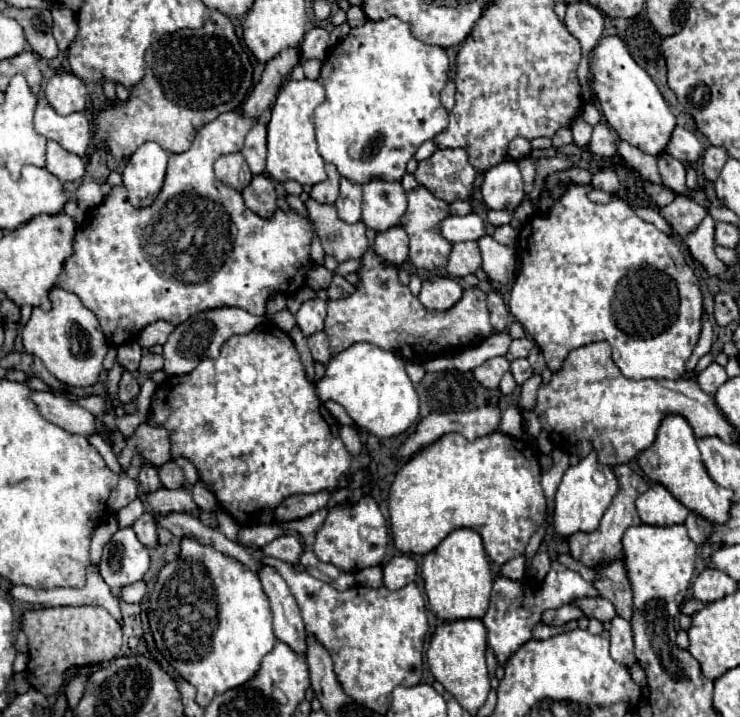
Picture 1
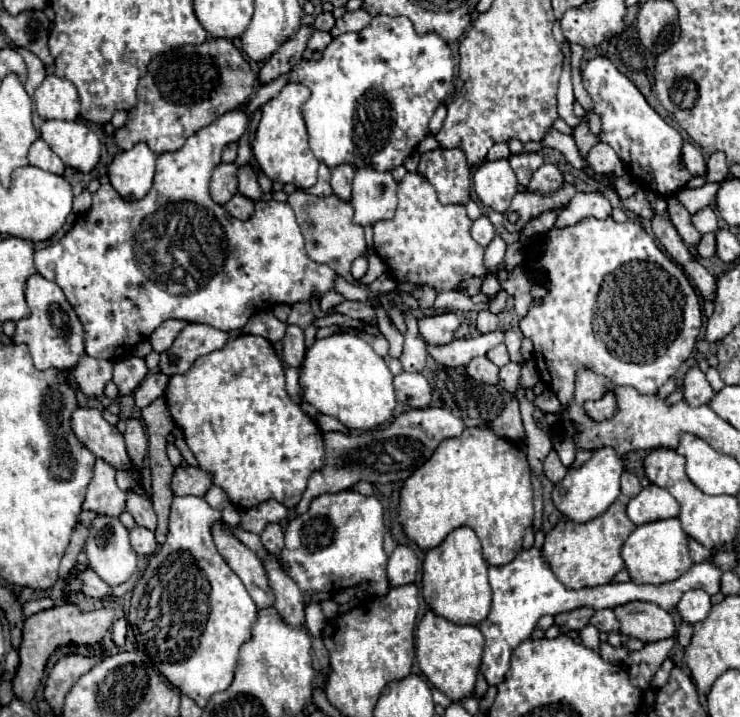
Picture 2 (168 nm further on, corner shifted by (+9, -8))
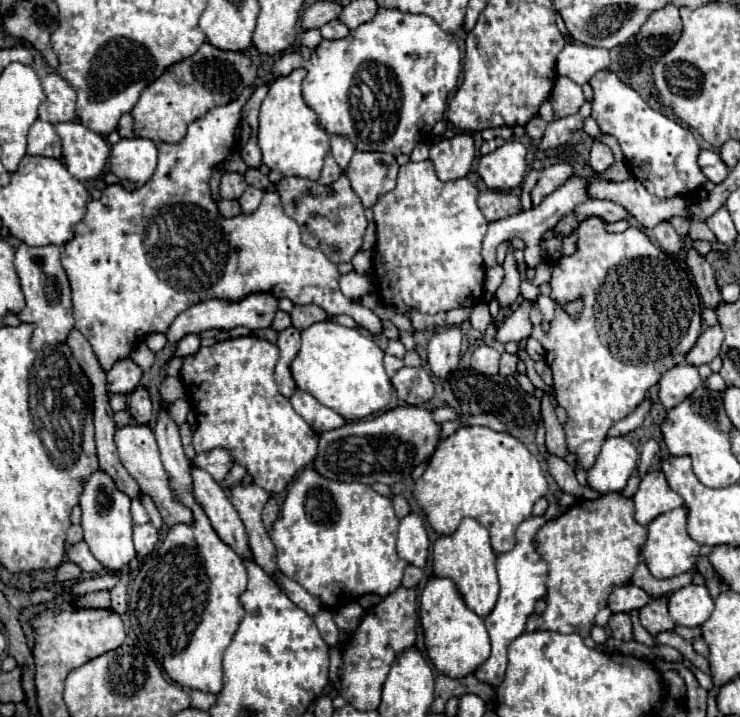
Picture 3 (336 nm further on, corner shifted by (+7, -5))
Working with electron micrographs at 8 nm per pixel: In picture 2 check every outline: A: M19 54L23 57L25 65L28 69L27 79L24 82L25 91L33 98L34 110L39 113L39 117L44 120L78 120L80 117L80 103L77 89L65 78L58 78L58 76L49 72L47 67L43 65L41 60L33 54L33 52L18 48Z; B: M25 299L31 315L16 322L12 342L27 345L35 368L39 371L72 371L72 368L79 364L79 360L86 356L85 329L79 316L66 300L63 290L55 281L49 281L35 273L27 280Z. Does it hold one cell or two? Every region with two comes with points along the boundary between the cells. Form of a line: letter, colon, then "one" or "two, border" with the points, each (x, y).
A: two, border (50, 73), (34, 90), (33, 97)
B: one

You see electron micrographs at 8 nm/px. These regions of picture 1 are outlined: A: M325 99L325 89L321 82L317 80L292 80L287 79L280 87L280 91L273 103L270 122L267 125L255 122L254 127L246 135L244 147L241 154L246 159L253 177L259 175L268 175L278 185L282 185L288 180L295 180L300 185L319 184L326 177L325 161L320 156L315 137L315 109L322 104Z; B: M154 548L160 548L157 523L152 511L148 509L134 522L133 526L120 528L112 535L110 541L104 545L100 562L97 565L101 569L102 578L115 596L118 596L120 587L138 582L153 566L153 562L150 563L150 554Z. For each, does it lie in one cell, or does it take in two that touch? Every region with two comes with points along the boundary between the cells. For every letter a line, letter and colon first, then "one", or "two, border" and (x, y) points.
A: two, border (267, 125), (266, 163), (264, 165), (266, 173)
B: two, border (133, 526), (136, 537), (150, 551)

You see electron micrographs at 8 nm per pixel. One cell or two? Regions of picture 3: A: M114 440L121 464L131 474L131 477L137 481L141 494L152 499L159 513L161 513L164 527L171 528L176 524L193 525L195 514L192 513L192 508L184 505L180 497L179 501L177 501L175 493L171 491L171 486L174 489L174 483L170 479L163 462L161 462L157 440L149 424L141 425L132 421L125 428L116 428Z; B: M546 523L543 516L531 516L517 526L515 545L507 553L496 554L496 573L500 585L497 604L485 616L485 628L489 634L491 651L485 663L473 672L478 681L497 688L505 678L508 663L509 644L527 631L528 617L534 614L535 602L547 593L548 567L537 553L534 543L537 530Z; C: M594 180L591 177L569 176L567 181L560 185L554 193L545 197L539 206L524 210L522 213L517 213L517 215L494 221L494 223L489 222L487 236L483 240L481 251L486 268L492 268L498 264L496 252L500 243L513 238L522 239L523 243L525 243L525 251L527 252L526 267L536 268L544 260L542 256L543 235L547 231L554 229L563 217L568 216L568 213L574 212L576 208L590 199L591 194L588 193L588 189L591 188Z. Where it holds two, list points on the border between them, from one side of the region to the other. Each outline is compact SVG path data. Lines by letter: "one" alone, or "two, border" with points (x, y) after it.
A: one
B: one
C: one

